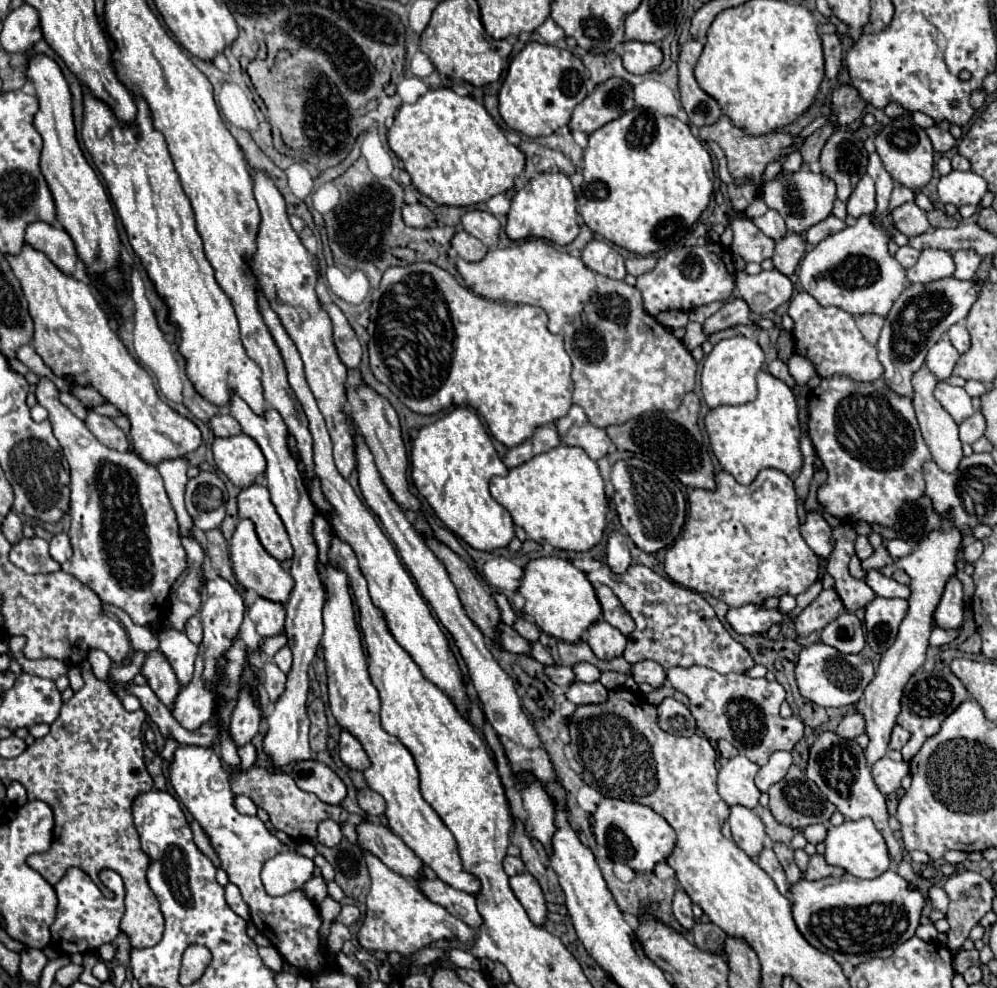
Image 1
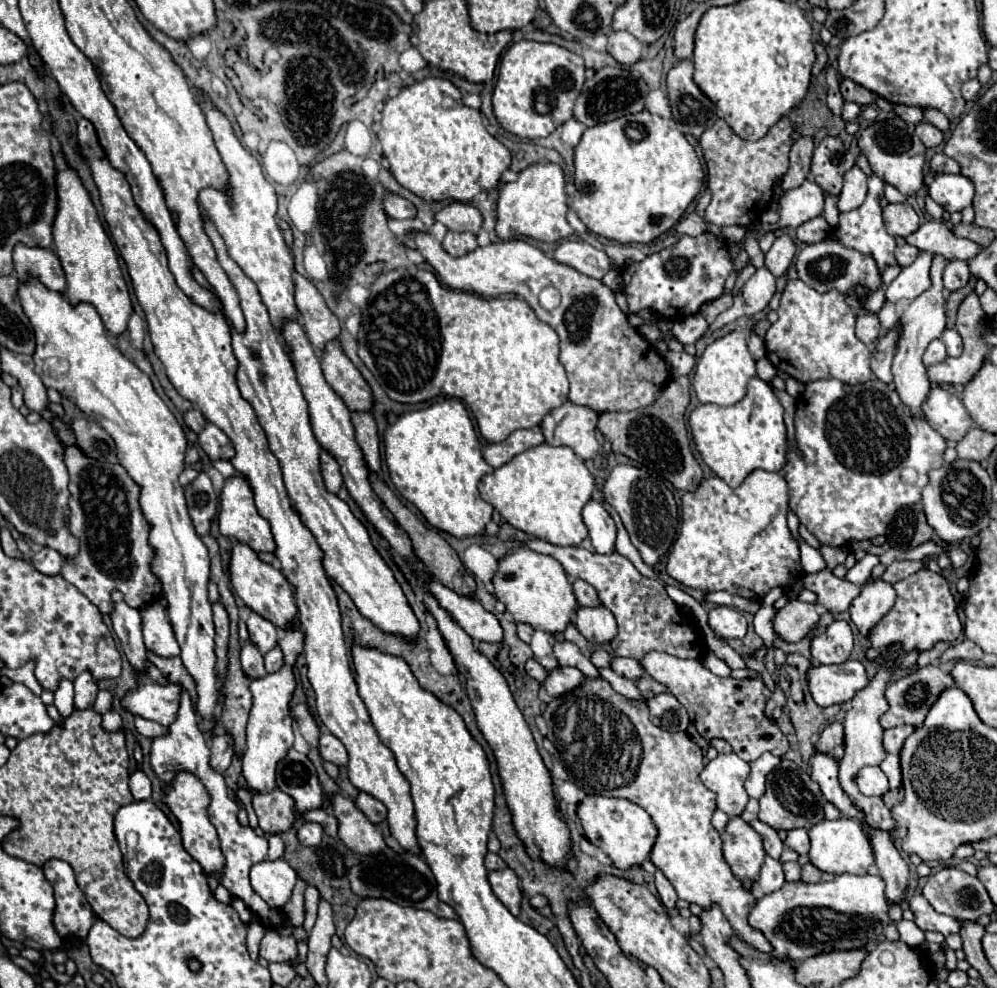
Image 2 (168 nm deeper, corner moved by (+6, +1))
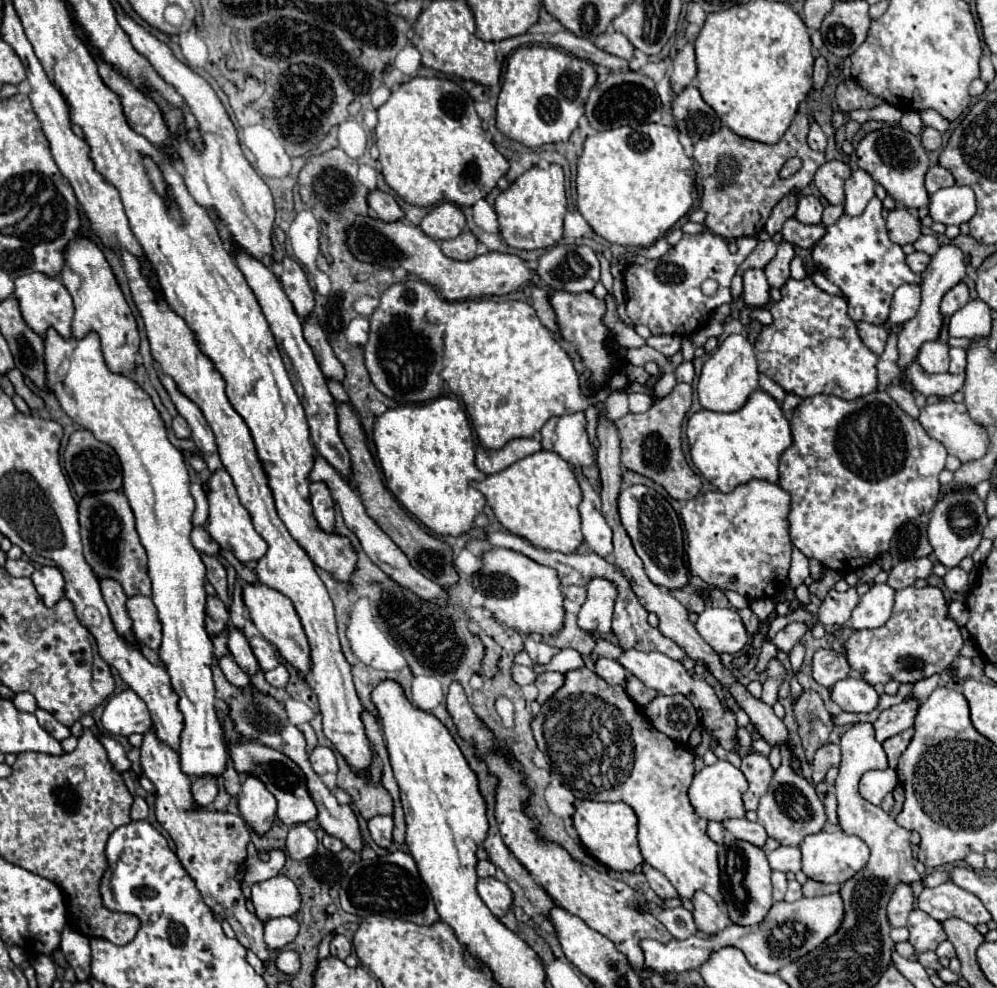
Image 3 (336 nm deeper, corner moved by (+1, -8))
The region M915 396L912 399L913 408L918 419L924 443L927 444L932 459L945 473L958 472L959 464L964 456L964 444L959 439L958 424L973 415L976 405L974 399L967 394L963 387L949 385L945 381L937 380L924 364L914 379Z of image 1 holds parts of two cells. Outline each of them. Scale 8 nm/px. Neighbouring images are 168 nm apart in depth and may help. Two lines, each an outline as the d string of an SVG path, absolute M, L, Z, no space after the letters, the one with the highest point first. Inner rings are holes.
M924 364L915 373L912 383L914 383L915 396L912 399L913 408L918 419L924 443L927 444L932 459L945 473L958 472L959 464L964 456L964 444L959 439L958 423L951 418L951 415L943 409L943 406L934 396L934 389L938 380L932 375Z
M938 380L934 389L934 396L958 424L973 415L976 409L976 405L971 405L974 403L974 399L967 394L963 387L955 387L945 381Z

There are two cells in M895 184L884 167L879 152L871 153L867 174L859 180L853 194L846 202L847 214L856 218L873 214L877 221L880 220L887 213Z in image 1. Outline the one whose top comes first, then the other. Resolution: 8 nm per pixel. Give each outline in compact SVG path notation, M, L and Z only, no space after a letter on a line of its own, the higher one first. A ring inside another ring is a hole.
M878 151L869 155L867 174L873 179L873 182L876 185L877 207L875 208L873 215L878 221L887 213L892 189L894 189L896 182L894 182L891 175L889 175L884 167L883 160Z
M868 174L863 175L863 178L859 180L853 194L846 202L846 207L847 214L856 218L873 214L877 207L876 185Z

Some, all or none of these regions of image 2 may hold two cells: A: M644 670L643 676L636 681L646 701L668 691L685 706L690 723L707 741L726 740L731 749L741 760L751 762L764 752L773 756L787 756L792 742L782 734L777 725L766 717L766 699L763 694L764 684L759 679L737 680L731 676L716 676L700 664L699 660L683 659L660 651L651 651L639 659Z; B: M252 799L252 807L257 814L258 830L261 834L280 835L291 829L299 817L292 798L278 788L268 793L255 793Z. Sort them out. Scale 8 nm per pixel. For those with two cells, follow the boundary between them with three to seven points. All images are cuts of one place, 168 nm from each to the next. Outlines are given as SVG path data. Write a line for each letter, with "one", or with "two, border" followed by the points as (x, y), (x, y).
A: two, border (644, 674), (647, 673), (662, 683), (667, 690)
B: one

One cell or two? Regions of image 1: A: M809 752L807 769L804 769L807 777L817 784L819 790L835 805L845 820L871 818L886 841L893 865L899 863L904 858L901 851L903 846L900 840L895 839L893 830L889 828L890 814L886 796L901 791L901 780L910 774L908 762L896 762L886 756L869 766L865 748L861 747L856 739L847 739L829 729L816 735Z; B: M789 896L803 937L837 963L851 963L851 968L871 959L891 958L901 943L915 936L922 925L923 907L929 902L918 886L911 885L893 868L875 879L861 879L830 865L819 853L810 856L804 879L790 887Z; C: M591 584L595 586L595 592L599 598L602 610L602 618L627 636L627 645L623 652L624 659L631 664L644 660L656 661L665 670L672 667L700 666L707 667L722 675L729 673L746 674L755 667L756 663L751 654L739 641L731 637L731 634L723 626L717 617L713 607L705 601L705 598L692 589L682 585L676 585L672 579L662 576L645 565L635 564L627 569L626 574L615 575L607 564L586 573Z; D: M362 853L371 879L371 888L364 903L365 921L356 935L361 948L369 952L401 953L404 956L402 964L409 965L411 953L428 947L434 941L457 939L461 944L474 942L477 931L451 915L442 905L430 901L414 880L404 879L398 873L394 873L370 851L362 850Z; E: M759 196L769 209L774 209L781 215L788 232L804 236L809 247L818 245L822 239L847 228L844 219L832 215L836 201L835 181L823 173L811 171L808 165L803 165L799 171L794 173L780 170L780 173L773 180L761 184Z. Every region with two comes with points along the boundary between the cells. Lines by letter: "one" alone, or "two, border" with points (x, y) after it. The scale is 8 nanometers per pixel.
A: two, border (870, 766), (870, 773), (874, 783), (885, 796)
B: two, border (845, 872), (837, 876), (827, 876), (816, 880), (804, 878)
C: two, border (595, 587), (600, 584), (605, 585), (631, 617), (635, 625), (628, 636)
D: one
E: two, border (831, 214), (813, 224), (804, 235)

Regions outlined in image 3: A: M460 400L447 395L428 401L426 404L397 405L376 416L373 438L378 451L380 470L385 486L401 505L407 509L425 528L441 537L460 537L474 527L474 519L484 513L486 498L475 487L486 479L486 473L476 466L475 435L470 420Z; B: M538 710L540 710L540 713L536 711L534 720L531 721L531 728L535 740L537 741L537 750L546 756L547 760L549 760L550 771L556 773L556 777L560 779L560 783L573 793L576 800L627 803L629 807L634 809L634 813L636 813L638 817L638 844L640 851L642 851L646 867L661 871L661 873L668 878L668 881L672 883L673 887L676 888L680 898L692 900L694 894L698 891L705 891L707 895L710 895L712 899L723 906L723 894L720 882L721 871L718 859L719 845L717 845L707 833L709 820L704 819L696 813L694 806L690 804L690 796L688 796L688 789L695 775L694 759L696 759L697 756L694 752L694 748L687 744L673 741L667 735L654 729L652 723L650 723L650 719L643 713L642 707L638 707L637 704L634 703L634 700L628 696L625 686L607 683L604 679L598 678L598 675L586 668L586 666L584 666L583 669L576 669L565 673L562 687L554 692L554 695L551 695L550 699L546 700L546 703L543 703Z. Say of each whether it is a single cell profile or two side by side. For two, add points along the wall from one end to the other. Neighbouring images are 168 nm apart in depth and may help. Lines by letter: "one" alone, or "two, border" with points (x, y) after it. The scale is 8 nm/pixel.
A: one
B: one

